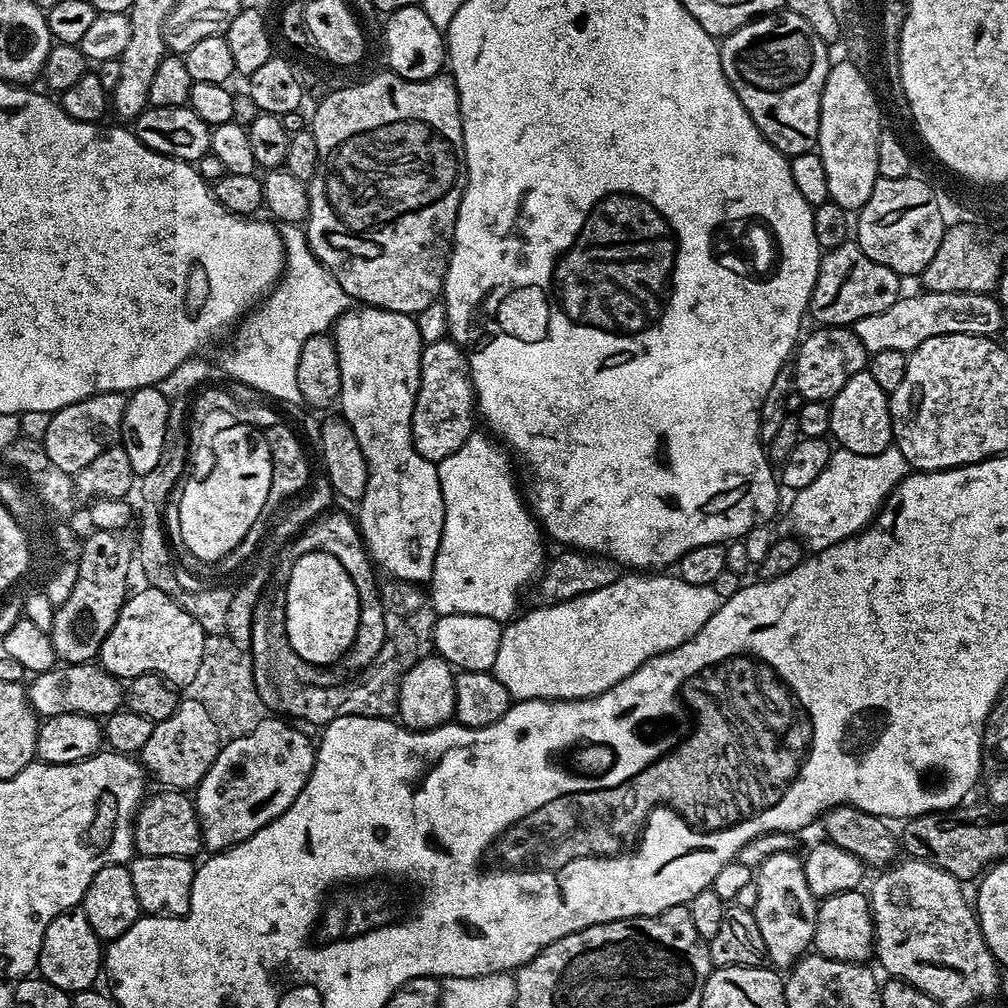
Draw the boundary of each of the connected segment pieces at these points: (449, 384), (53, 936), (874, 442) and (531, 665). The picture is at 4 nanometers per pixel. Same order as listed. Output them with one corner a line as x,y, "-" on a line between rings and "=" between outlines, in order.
451,338
438,342
427,342
420,353
420,392
414,402
412,415
412,445
422,454
422,458
433,462
445,460
460,449
469,436
473,435
472,412
477,411
476,392
472,389
472,376
468,372
468,358
=
83,910
58,914
50,926
46,926
46,938
42,938
38,972
45,980
58,986
63,992
86,992
102,976
102,942
94,934
=
867,370
854,374
854,378
850,378
850,382
846,382
846,386
842,386
842,390
838,390
838,394
833,396
830,401
832,409
830,414
831,439
839,447
850,450
854,454
878,454
882,450
886,450
893,443
888,398
889,393
884,392
882,386
878,386
878,382
874,382
874,378
870,378
=
624,574
610,586
590,594
576,596
561,604
536,606
523,616
517,615
503,625
494,675
509,691
513,701
518,700
588,700
600,696
610,686
622,682
638,666
663,652
682,646
718,611
722,603
713,585
694,586
679,575

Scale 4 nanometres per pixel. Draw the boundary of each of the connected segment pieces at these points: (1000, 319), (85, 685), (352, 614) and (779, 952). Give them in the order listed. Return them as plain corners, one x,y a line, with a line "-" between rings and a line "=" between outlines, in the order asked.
917,291
917,296
901,295
900,299
894,302
882,314
870,314
870,318
862,318
854,326
857,338
862,342
862,346
869,354
878,350
902,350
909,353
926,338
934,338
942,334
974,334
975,336
997,335
996,331
1004,324
1005,309
1001,308
1000,301
995,295
986,292
925,292
=
96,662
64,664
52,667
49,672
35,673
27,681
26,691
30,706
40,718
58,714
86,714
103,718
111,712
121,711
126,700
125,685
=
304,553
293,562
283,590
285,630
298,658
317,666
343,661
356,637
360,603
358,590
342,562
328,553
=
792,852
771,855
757,869
754,883
758,886
758,902
753,912
765,939
768,961
778,970
791,969
811,947
817,918
818,902
806,883
803,861

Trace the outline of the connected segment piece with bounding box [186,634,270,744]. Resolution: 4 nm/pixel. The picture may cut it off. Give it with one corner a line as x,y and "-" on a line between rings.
225,634
205,637
202,666
198,666
193,682
186,686
186,696
209,711
210,720
218,727
224,744
250,734
270,712
258,694
250,652
239,649

